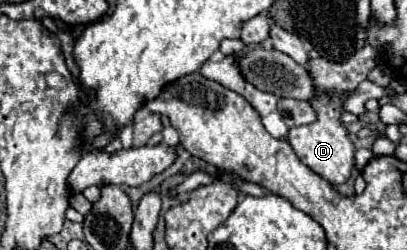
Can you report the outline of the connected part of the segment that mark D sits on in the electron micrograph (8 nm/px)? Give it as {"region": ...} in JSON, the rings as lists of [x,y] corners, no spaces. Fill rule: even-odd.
{"region":[[[366,44],[346,62],[330,62],[326,58],[312,58],[308,64],[308,72],[316,82],[316,96],[310,100],[310,104],[314,104],[318,120],[308,126],[292,128],[288,134],[288,142],[294,148],[296,156],[308,168],[312,172],[316,172],[318,176],[322,176],[324,180],[328,180],[330,184],[344,184],[350,178],[352,166],[354,166],[354,154],[356,154],[356,148],[350,142],[348,134],[340,122],[340,114],[342,114],[340,96],[344,90],[354,90],[362,80],[366,80],[370,68],[374,68],[378,64],[378,58],[380,56],[374,50],[374,46]]]}

